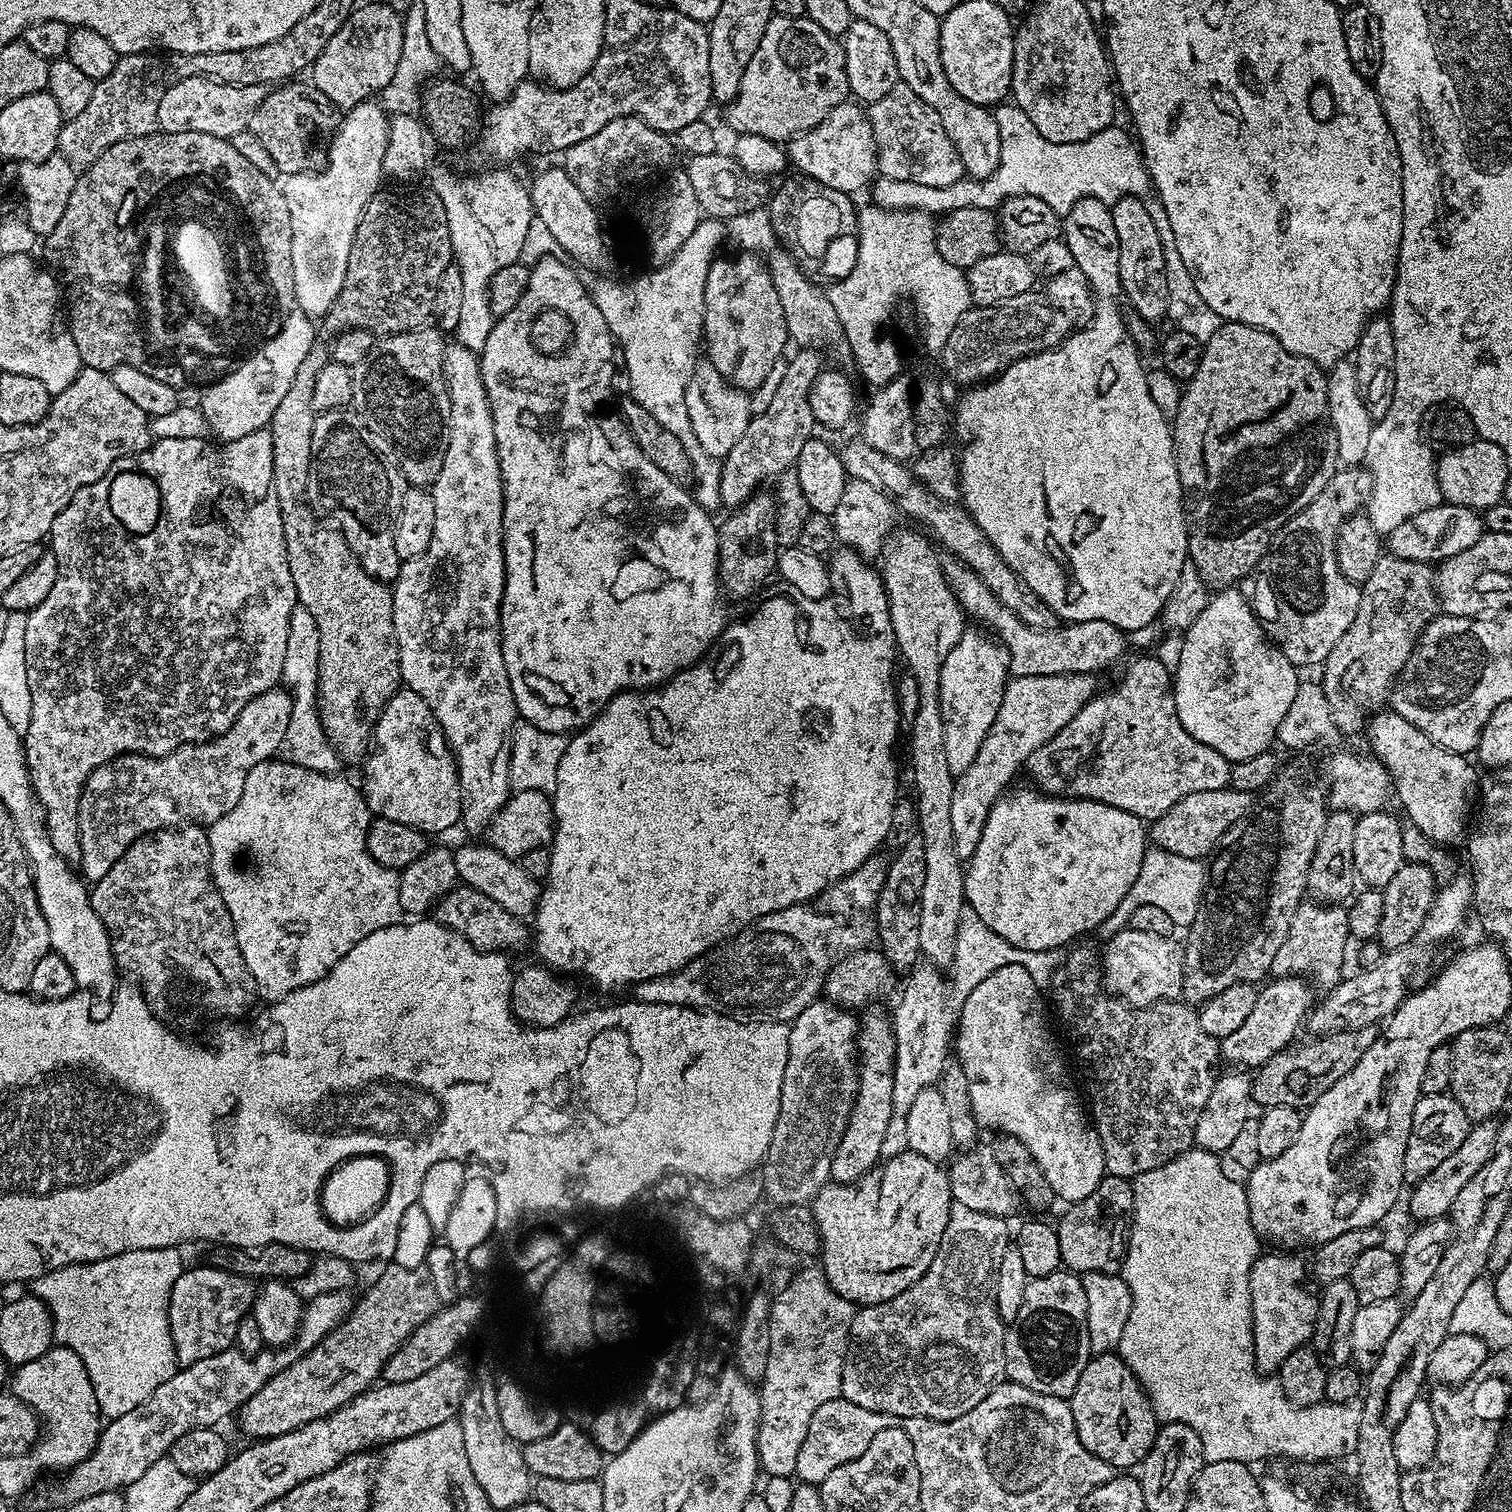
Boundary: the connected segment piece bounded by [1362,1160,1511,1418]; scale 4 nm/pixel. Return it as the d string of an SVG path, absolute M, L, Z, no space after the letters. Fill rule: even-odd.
M1488 1160L1486 1166L1482 1166L1475 1177L1470 1178L1466 1186L1462 1186L1458 1198L1454 1198L1448 1218L1453 1228L1451 1241L1440 1258L1434 1275L1420 1294L1411 1299L1409 1308L1407 1305L1398 1326L1383 1346L1378 1362L1367 1373L1362 1396L1362 1412L1372 1412L1376 1418L1387 1415L1385 1401L1390 1395L1397 1394L1400 1384L1404 1388L1407 1387L1412 1396L1419 1393L1417 1391L1422 1382L1425 1383L1427 1379L1430 1358L1449 1335L1450 1317L1470 1284L1481 1279L1488 1264L1488 1254L1493 1246L1494 1235L1500 1229L1504 1217L1503 1205L1490 1204L1486 1208L1485 1200L1498 1197L1506 1188L1505 1179L1510 1177L1511 1173L1505 1165L1491 1164Z

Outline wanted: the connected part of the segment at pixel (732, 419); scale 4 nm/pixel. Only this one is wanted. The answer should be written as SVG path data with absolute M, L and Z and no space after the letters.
M701 362L696 369L691 369L686 386L686 414L690 414L690 426L694 426L694 438L706 454L723 458L734 450L738 438L746 434L746 426L751 422L754 413L750 410L749 393L736 388L714 370L714 366Z

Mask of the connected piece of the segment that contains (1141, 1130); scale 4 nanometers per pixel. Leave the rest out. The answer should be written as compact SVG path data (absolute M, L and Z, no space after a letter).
M1073 947L1072 953L1066 956L1062 967L1056 974L1054 981L1056 988L1056 1000L1064 1008L1072 1008L1077 1004L1080 1012L1084 1016L1076 1017L1074 1013L1068 1012L1064 1016L1064 1020L1069 1024L1068 1036L1072 1039L1072 1048L1076 1051L1076 1064L1080 1067L1080 1076L1084 1079L1084 1088L1088 1091L1088 1100L1086 1096L1086 1104L1090 1109L1090 1120L1094 1125L1098 1138L1102 1142L1102 1154L1104 1155L1104 1171L1110 1176L1122 1176L1131 1178L1138 1174L1146 1174L1146 1170L1154 1170L1154 1166L1162 1166L1166 1162L1170 1162L1176 1156L1181 1156L1194 1144L1194 1130L1198 1122L1198 1114L1202 1114L1202 1110L1206 1106L1206 1098L1210 1098L1210 1090L1214 1090L1218 1079L1218 1071L1216 1072L1216 1062L1221 1059L1220 1043L1221 1041L1215 1036L1206 1034L1206 1030L1202 1030L1202 1022L1200 1021L1199 1011L1193 1005L1185 1002L1183 999L1175 1000L1159 1000L1156 1004L1151 1004L1145 1008L1134 1008L1124 1003L1119 998L1108 998L1104 1001L1105 993L1102 988L1102 960L1092 948L1076 948Z

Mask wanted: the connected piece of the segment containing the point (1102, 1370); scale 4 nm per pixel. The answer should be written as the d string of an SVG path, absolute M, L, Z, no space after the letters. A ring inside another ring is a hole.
M1119 1354L1093 1355L1082 1370L1082 1378L1078 1378L1078 1386L1074 1386L1070 1403L1076 1433L1090 1454L1102 1458L1102 1462L1110 1462L1117 1470L1132 1470L1143 1462L1155 1441L1158 1421L1148 1393Z

